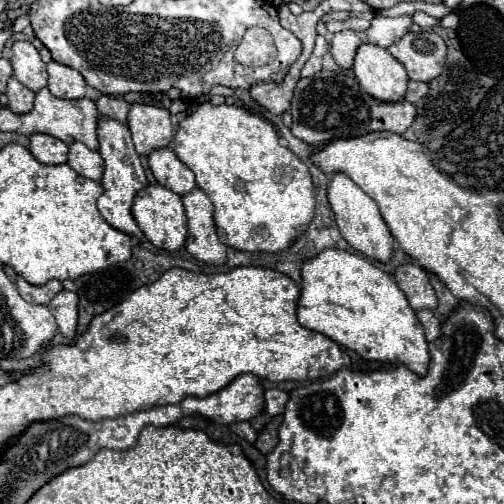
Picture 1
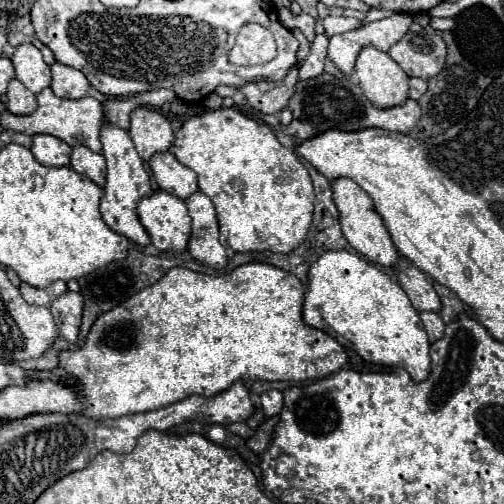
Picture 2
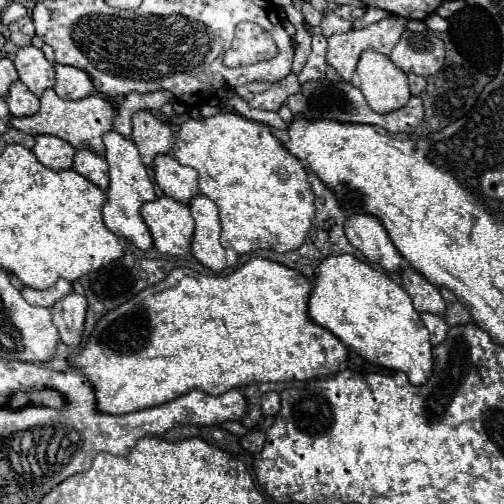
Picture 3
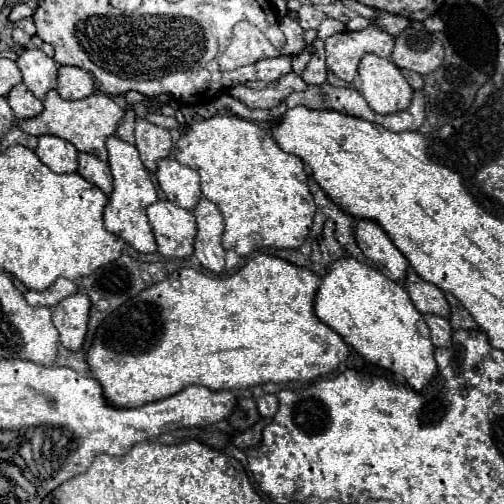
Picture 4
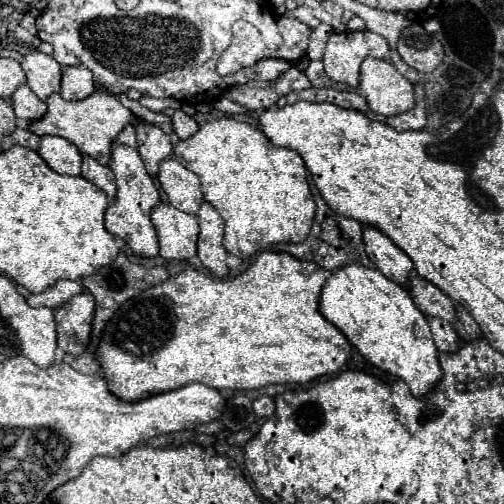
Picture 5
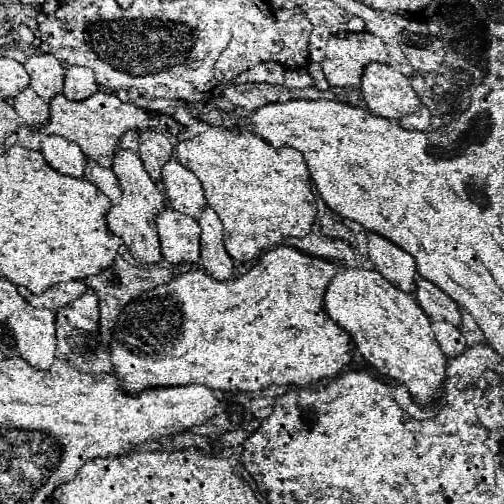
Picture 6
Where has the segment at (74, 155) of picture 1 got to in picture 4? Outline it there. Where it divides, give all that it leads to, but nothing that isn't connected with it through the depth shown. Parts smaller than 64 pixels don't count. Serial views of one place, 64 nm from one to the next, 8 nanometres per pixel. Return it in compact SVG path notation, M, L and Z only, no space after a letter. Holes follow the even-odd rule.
M80 152L78 154L78 174L84 176L88 182L96 184L104 194L110 194L112 192L110 168L98 156L88 154L88 152Z

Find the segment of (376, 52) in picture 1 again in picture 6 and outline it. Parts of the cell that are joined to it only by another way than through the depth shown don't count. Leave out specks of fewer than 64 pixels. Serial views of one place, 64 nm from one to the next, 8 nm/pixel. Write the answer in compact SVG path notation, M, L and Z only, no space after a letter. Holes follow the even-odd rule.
M370 62L364 68L358 92L368 110L384 118L400 120L418 108L418 98L410 80L384 62Z

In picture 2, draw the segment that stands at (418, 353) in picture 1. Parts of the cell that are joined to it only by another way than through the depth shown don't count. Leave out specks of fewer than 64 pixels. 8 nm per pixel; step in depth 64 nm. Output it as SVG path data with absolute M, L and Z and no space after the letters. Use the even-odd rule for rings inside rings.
M348 250L324 252L308 270L302 318L356 350L366 362L404 368L416 382L430 374L430 344L406 292L382 270Z

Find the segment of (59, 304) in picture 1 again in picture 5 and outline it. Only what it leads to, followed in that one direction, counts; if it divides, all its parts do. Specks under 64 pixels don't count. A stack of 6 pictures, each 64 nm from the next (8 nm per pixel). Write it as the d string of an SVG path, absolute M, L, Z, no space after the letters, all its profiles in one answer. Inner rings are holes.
M88 292L72 296L68 302L54 310L54 322L58 330L58 346L70 354L82 354L88 336L90 320L94 312L94 298Z

